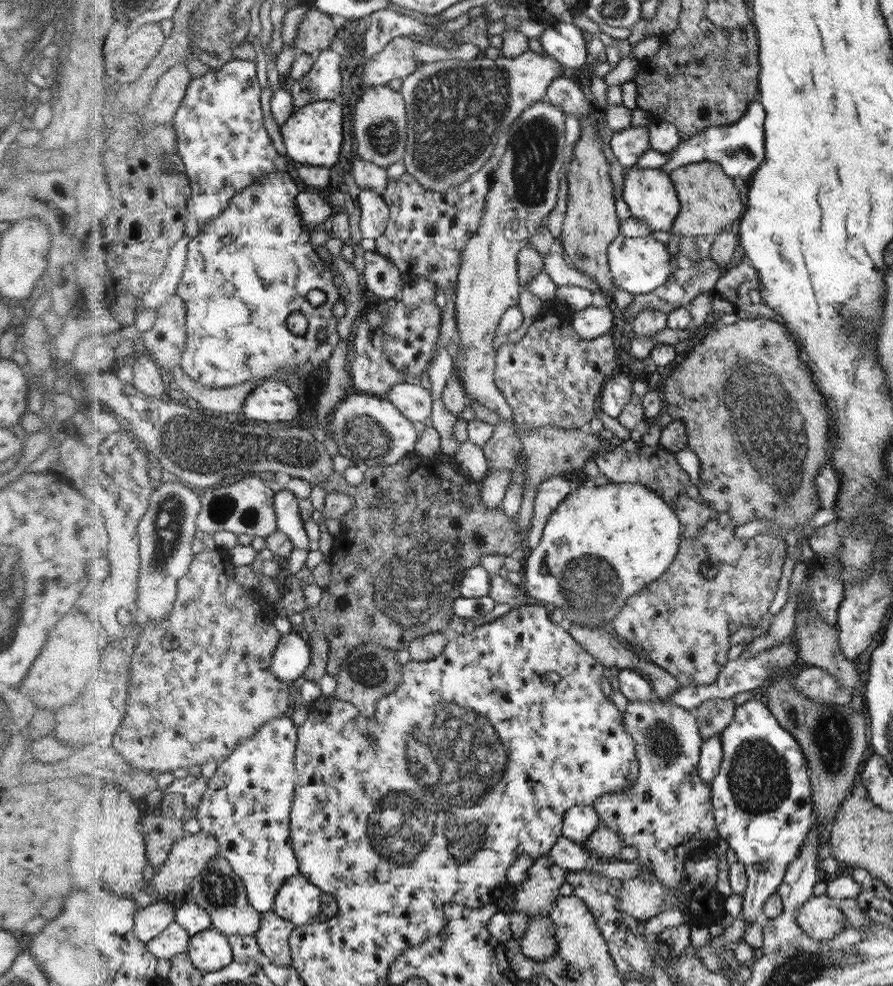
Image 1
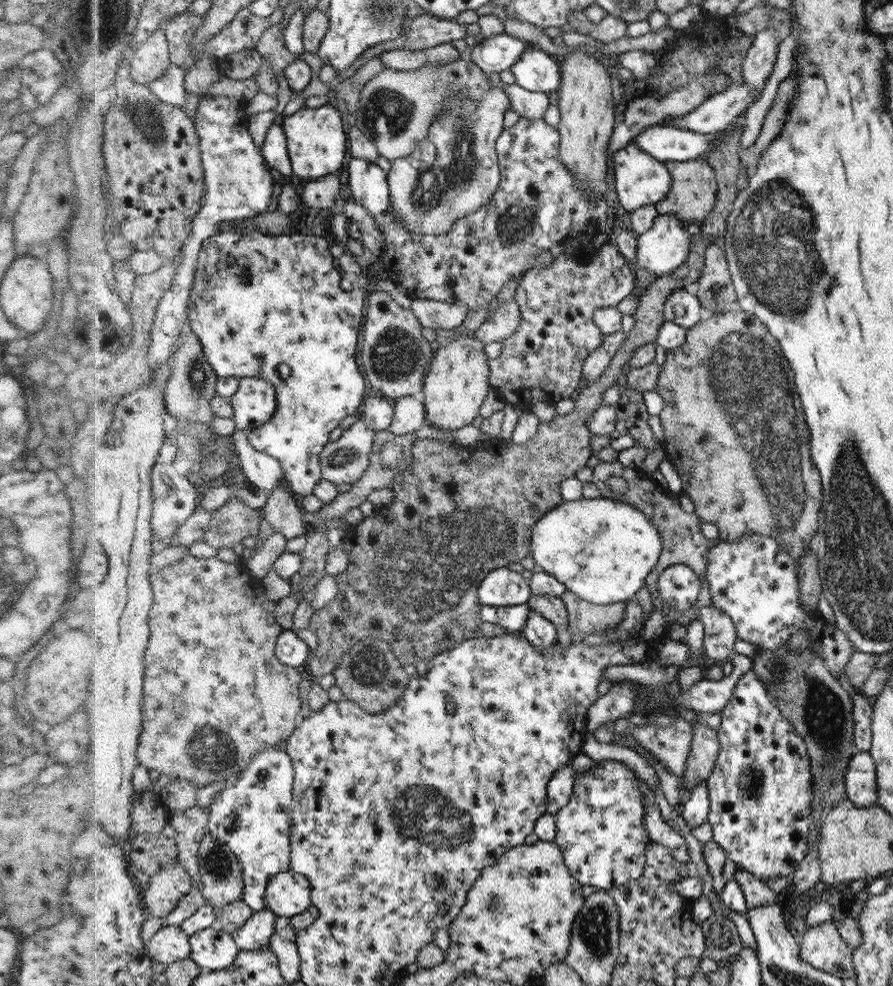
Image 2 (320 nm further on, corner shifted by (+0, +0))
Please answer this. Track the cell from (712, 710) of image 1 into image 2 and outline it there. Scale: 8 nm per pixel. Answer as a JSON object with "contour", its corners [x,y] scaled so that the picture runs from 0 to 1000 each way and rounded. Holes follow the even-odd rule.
{"contour":[[[788,727],[777,732],[776,748],[770,778],[767,781],[766,790],[764,790],[764,796],[769,804],[797,786],[806,759],[803,741],[793,737],[788,732]]]}

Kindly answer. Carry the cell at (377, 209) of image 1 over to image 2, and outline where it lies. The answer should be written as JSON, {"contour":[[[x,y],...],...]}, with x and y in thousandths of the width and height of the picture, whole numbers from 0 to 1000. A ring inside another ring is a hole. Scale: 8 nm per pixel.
{"contour":[[[394,159],[391,165],[391,188],[399,205],[411,211],[421,223],[424,224],[426,220],[434,215],[436,189],[433,186],[433,176],[421,165],[409,160]]]}

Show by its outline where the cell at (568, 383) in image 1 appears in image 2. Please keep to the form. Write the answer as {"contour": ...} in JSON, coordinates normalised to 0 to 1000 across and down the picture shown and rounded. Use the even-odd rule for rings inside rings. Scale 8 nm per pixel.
{"contour":[[[671,246],[671,255],[665,258],[661,266],[649,266],[645,262],[624,254],[619,267],[609,272],[594,273],[582,284],[578,292],[577,303],[582,313],[583,327],[580,334],[564,347],[564,353],[560,361],[548,365],[548,388],[551,396],[567,410],[571,409],[591,417],[591,411],[598,408],[623,411],[632,404],[638,404],[638,400],[649,391],[652,387],[655,366],[677,346],[677,338],[663,327],[663,319],[672,312],[690,311],[694,304],[703,301],[710,294],[710,278],[701,266],[701,262],[694,258],[693,252],[688,246]]]}

